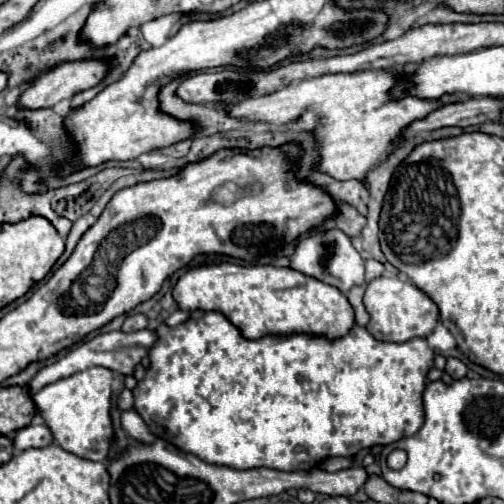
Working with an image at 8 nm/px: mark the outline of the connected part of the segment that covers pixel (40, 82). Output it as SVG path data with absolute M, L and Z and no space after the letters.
M71 61L43 73L33 79L21 93L17 107L21 109L47 109L63 99L71 99L75 93L95 87L107 73L103 61Z

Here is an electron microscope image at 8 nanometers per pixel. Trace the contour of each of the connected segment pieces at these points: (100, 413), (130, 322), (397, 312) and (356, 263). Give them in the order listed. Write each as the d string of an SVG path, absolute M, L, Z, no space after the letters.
M91 367L71 377L45 385L33 395L35 409L51 429L53 439L69 453L89 461L105 461L111 445L111 383L113 373L105 367Z
M133 313L133 315L127 315L125 317L125 323L121 327L121 331L129 333L129 331L139 331L139 329L145 329L147 327L147 317L143 313Z
M377 277L371 283L367 283L363 303L371 315L371 321L367 329L377 339L389 339L393 343L403 343L413 337L425 337L433 331L435 323L439 321L439 309L427 297L419 287L413 283L405 283L401 279L389 279L389 277Z
M317 227L307 233L307 237L301 237L295 245L295 251L291 255L291 269L301 271L309 277L315 277L319 281L325 281L339 291L347 293L353 285L363 285L363 273L365 273L365 261L359 255L359 251L351 245L349 237L339 229L323 229Z

